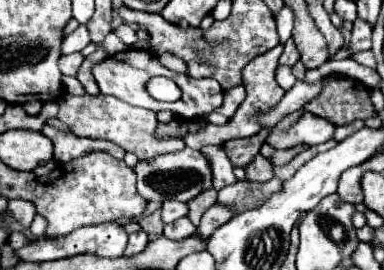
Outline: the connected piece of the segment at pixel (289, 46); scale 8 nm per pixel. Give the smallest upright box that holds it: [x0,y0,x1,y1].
[280,38,300,66]

